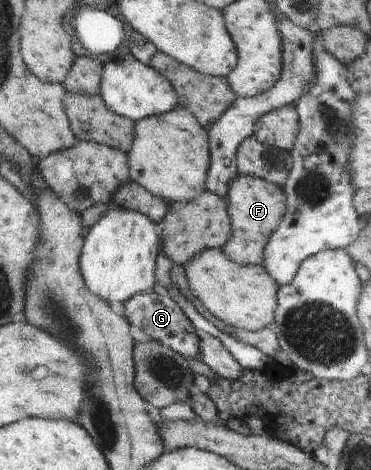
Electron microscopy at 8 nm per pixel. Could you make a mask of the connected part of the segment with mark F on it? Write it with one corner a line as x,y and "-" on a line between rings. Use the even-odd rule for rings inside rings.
240,176
231,183
225,196
232,232
222,247
223,252
233,262
242,265
262,266
264,247
271,234
281,225
287,211
287,197
280,186
264,179

